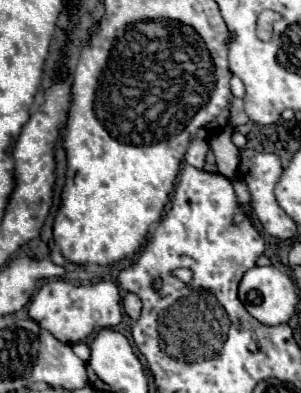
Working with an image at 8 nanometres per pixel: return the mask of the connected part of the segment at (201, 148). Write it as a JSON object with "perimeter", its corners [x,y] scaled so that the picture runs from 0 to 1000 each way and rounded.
{"perimeter":[[[638,356],[638,366],[625,372],[625,387],[618,387],[618,417],[671,433],[684,387],[691,387],[691,361],[684,356]]]}

